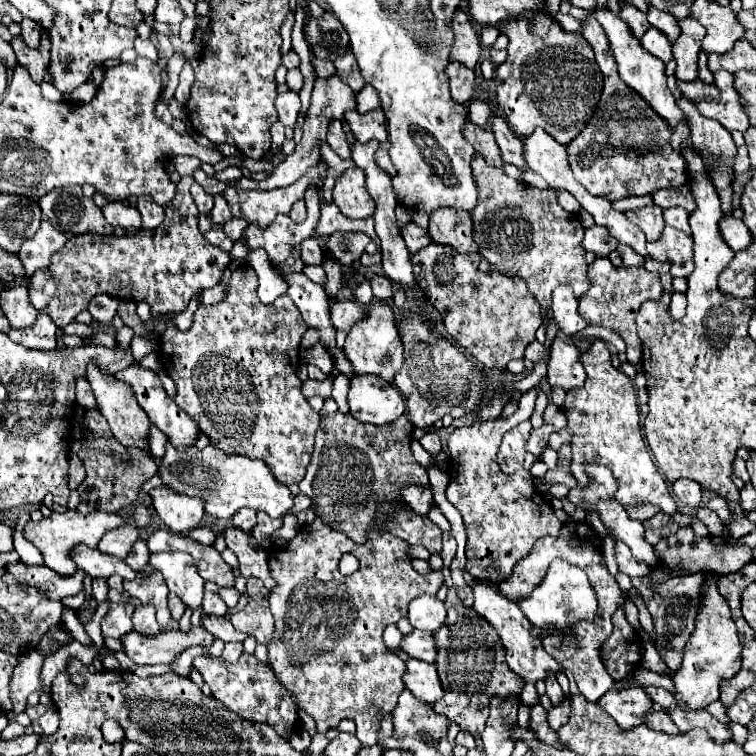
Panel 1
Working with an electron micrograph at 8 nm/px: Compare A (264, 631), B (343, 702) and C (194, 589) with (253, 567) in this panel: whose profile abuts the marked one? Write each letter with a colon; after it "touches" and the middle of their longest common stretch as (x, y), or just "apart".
A: touches (260, 580)
B: touches (269, 571)
C: apart

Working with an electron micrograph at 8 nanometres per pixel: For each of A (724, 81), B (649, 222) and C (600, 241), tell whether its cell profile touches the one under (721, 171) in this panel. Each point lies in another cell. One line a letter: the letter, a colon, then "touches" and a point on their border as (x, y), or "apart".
A: touches (711, 119)
B: apart
C: apart

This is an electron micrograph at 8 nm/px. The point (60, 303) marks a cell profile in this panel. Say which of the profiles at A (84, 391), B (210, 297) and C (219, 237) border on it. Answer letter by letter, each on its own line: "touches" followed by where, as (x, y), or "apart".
A: apart
B: touches (216, 285)
C: touches (214, 245)

